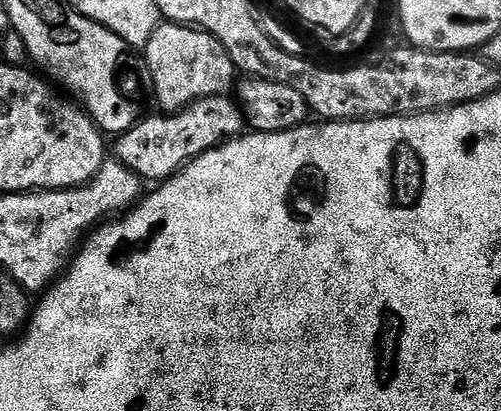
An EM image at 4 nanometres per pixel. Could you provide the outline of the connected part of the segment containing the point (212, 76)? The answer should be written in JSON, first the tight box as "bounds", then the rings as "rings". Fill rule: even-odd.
{"bounds":[144,23,236,111],"rings":[[[177,23],[159,24],[158,30],[144,46],[144,53],[154,93],[159,103],[166,108],[163,110],[177,111],[205,97],[229,94],[229,89],[234,85],[236,70],[228,51],[222,42],[205,29]]]}

